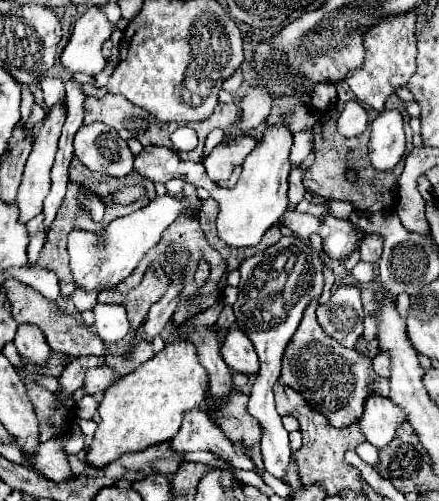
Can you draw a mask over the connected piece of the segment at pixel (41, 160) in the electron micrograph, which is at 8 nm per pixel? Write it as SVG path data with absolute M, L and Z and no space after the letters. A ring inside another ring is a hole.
M58 102L50 108L50 114L48 114L48 120L44 122L40 134L36 136L36 142L32 146L32 152L28 156L28 162L24 166L24 178L22 178L22 184L18 188L18 200L16 200L16 206L20 210L20 216L18 220L22 220L22 224L30 222L36 214L42 212L42 202L44 198L48 196L48 190L50 190L50 168L54 164L54 154L56 154L56 146L58 146L58 138L60 138L60 130L62 130L62 124L64 124L64 118L66 118L66 112L64 112L64 102Z

